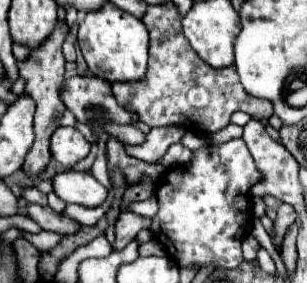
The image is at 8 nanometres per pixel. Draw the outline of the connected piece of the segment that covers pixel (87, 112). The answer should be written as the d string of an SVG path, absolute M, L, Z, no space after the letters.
M75 76L75 78L67 78L63 82L63 90L61 90L61 98L67 106L67 110L71 110L75 114L75 118L83 124L87 124L95 136L95 142L91 144L91 152L87 158L79 160L77 166L73 166L71 170L89 170L97 158L99 152L99 138L105 136L107 132L103 130L103 124L137 124L139 116L131 110L125 110L123 106L117 104L113 92L111 92L111 82L103 80L103 78L95 78L95 76Z

